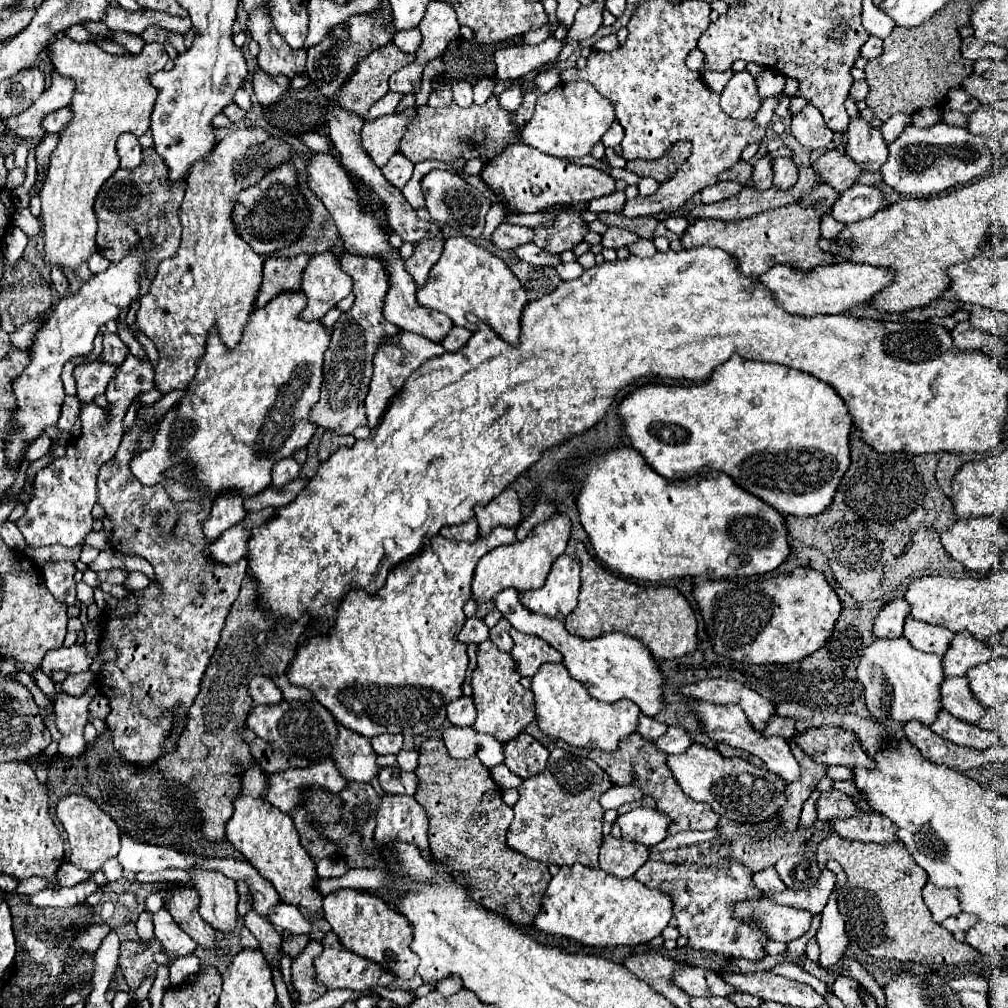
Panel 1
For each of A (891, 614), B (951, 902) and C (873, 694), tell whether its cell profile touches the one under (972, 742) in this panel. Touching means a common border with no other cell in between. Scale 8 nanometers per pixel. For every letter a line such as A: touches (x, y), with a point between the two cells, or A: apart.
A: apart
B: apart
C: touches (936, 717)

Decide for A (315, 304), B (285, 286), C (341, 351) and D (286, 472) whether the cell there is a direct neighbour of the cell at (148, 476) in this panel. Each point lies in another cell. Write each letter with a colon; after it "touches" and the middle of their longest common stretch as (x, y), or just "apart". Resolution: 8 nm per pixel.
A: touches (303, 308)
B: touches (274, 297)
C: touches (321, 382)
D: touches (274, 465)

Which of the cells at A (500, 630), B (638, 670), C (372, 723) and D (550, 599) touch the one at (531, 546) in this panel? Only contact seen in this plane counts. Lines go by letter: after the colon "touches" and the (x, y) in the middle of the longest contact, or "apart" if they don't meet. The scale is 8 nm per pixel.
A: apart
B: touches (506, 589)
C: touches (480, 558)
D: touches (546, 576)

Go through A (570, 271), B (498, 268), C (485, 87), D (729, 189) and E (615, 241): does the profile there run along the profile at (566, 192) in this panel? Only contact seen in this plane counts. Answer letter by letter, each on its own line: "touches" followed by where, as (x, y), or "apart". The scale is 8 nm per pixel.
A: apart
B: apart
C: apart
D: apart
E: apart

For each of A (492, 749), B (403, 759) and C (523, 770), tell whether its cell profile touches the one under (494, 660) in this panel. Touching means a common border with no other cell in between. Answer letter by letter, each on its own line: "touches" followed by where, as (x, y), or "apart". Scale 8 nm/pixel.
A: touches (488, 734)
B: apart
C: touches (512, 738)

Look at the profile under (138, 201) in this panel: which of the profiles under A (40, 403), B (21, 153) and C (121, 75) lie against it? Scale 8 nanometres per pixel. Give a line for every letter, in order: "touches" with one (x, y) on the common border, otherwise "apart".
A: touches (141, 259)
B: apart
C: touches (94, 209)

